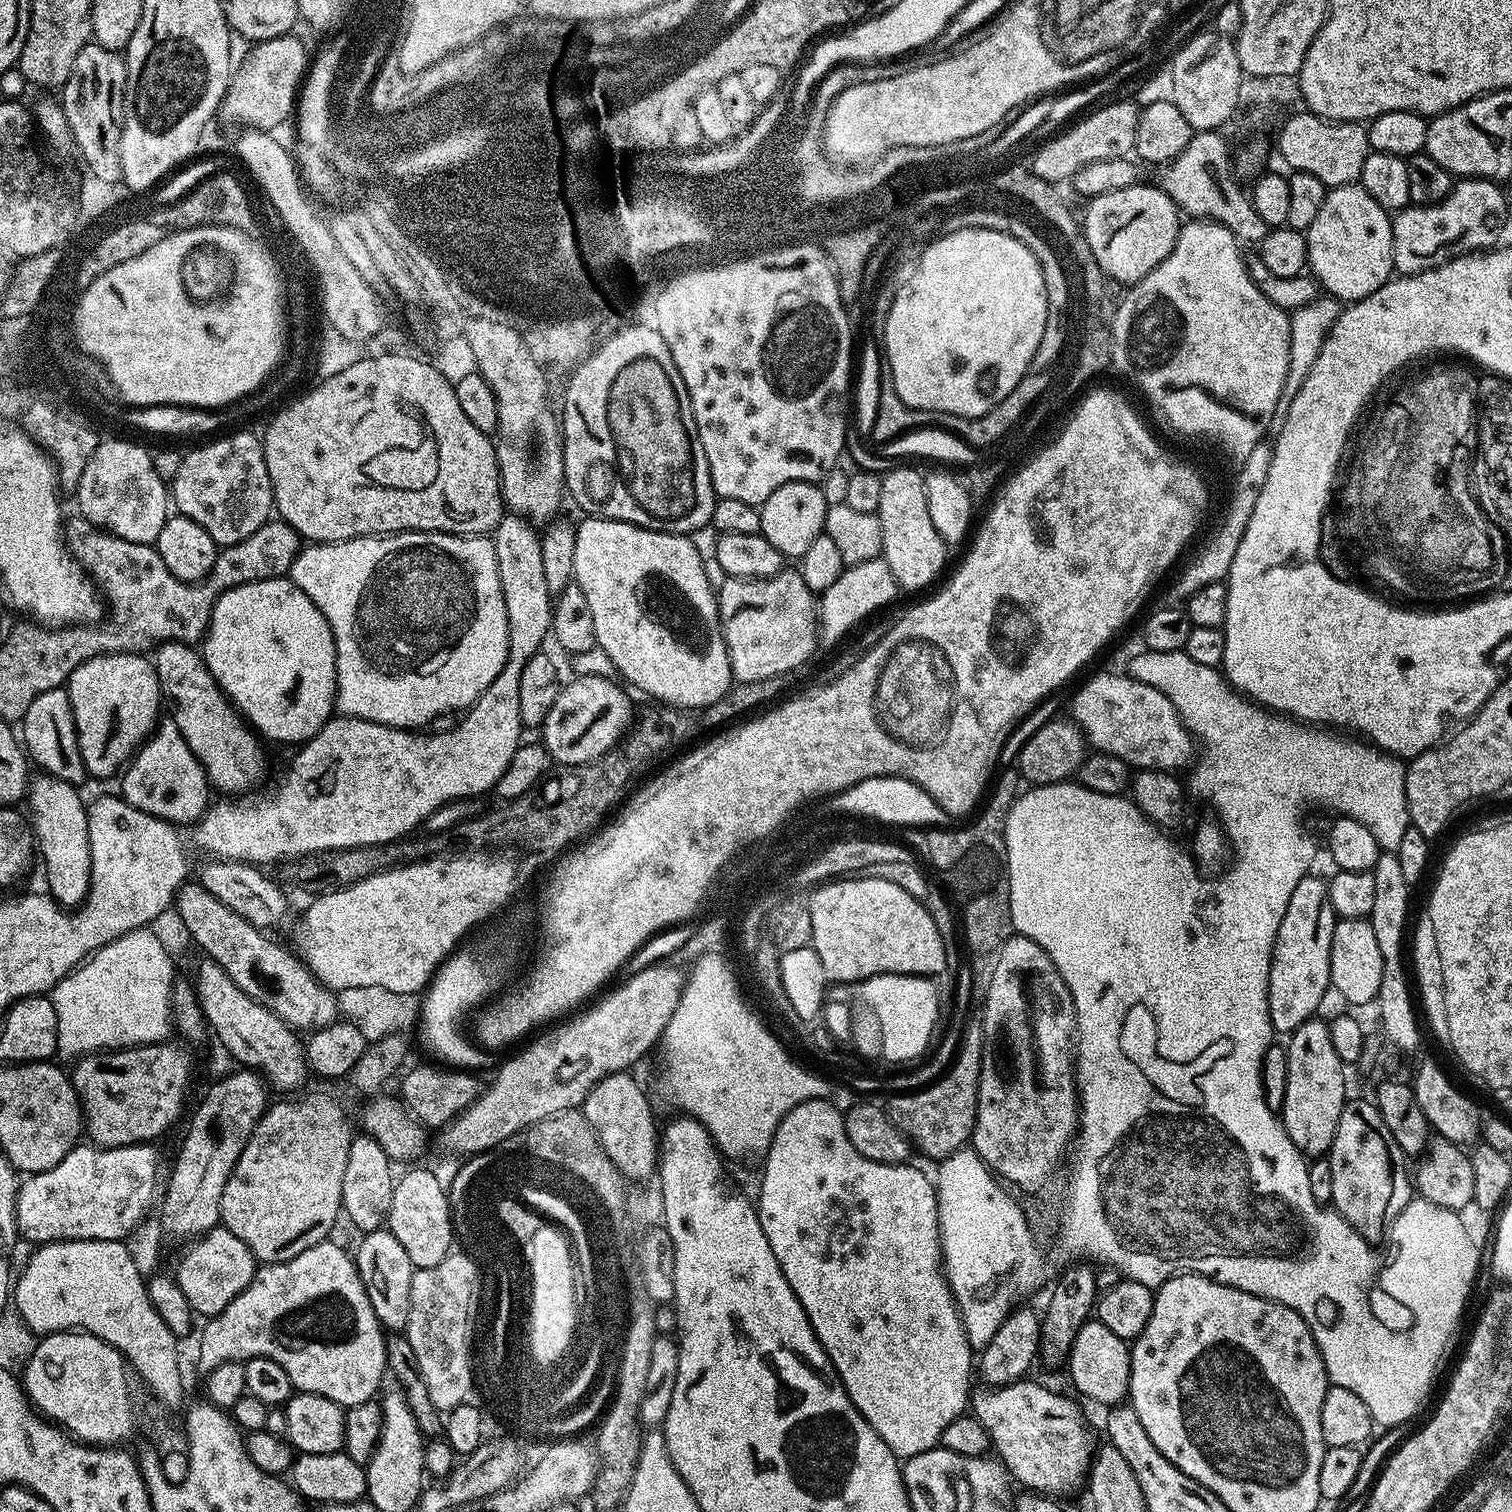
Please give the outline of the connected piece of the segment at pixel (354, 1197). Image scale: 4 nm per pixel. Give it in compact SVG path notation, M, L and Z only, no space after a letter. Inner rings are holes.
M367 1134L353 1135L350 1154L346 1154L346 1174L342 1174L342 1212L357 1228L357 1233L374 1232L385 1227L392 1197L393 1161L388 1159L386 1150Z

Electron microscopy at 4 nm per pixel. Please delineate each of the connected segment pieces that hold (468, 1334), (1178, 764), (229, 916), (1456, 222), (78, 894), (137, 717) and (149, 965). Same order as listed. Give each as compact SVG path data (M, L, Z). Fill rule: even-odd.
M464 1250L453 1251L446 1258L442 1258L438 1266L413 1271L406 1335L414 1350L414 1358L418 1358L418 1370L426 1382L430 1402L434 1402L434 1406L442 1414L454 1410L454 1406L469 1399L468 1391L472 1388L472 1315L476 1312L476 1299L481 1299L481 1296L480 1268Z
M1100 672L1097 676L1090 677L1077 690L1076 697L1072 700L1070 716L1075 724L1080 727L1085 741L1095 751L1114 754L1126 761L1133 769L1152 769L1175 773L1178 770L1176 768L1186 767L1185 769L1187 769L1193 763L1193 733L1184 724L1178 710L1174 710L1170 698L1166 698L1166 694L1162 694L1162 690L1154 690L1154 686L1150 686L1146 682L1138 682L1130 675L1121 674L1119 676L1116 672Z
M185 882L181 886L174 901L174 912L180 915L185 930L207 959L222 966L245 994L266 1005L293 1029L310 1032L336 1022L340 1014L337 995L316 979L304 961L278 941L271 940L267 931L234 914L230 906L218 902L198 882Z
M1477 176L1471 178L1460 178L1453 183L1450 194L1446 198L1442 198L1442 202L1437 204L1418 204L1415 206L1407 206L1397 211L1392 216L1392 267L1401 276L1413 276L1419 272L1425 272L1431 268L1437 268L1438 265L1446 263L1448 260L1453 260L1456 256L1465 256L1467 252L1483 252L1497 247L1500 236L1500 231L1504 228L1504 219L1508 216L1508 200L1504 197L1504 192L1499 183L1494 180L1483 180Z
M40 774L29 783L26 804L36 815L34 820L34 840L38 845L38 856L44 859L44 880L48 883L47 895L51 896L61 908L75 910L88 899L92 859L90 858L90 830L88 829L88 810L86 800L79 796L77 785L67 784L57 776Z
M101 652L82 662L67 678L66 691L74 714L78 750L89 777L97 776L100 780L115 777L161 719L158 674L155 663L146 657L138 652Z
M151 927L139 928L130 930L130 934L122 934L122 938L114 938L114 942L93 952L80 967L54 985L50 999L54 1014L58 1014L56 1051L61 1057L79 1058L101 1050L159 1044L169 1039L168 1031L172 1032L174 1028L172 960L163 942L152 931Z

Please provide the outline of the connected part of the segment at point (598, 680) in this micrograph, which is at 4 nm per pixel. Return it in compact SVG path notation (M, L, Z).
M576 676L561 687L558 698L554 698L554 706L550 706L550 714L546 714L542 725L542 743L548 752L549 761L556 760L560 766L575 766L591 764L598 757L607 754L611 748L617 747L623 741L634 720L632 704L628 696L616 685L615 679L606 676Z

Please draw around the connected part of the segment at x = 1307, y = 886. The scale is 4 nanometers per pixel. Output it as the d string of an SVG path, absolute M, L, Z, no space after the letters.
M1316 874L1304 876L1302 882L1298 882L1294 894L1290 894L1290 906L1286 906L1286 914L1282 914L1282 926L1278 926L1272 951L1268 1009L1273 1033L1291 1035L1298 1026L1317 1013L1315 1011L1332 982L1330 946L1337 919L1327 883L1323 879L1320 881Z

